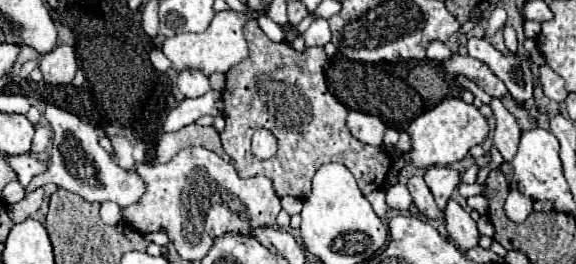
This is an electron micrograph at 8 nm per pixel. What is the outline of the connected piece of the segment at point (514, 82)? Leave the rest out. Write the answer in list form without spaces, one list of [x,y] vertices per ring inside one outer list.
[[[476,37],[468,39],[466,49],[468,55],[484,61],[492,69],[492,73],[500,81],[504,81],[510,95],[520,105],[524,105],[532,97],[532,71],[530,71],[532,63],[526,57],[502,55],[486,39],[476,39]]]

